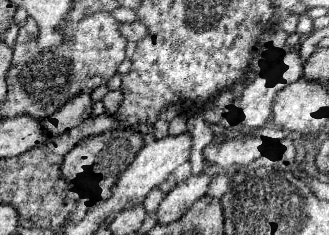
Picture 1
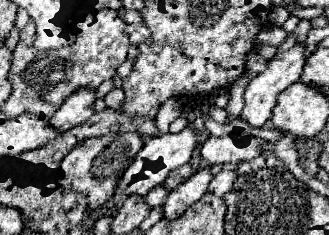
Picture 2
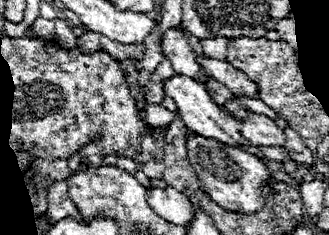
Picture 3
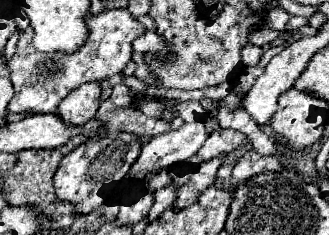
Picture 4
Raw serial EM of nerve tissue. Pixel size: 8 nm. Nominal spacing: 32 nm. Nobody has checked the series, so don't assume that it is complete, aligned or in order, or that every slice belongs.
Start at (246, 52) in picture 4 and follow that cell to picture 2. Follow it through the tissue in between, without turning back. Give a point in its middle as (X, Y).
(255, 62)

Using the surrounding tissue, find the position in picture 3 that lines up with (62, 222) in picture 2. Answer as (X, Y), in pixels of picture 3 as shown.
(288, 197)

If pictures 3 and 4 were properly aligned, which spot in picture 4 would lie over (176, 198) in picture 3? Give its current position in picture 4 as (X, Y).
(83, 112)

